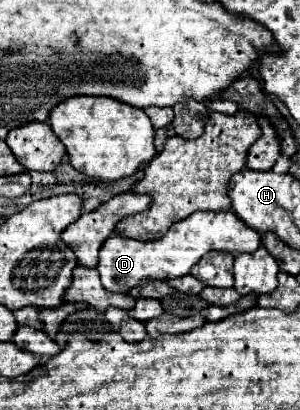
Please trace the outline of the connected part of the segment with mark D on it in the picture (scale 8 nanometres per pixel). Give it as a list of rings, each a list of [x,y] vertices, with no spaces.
[[[198,211],[184,221],[174,223],[160,241],[136,241],[124,235],[112,235],[100,249],[98,273],[102,285],[114,293],[128,293],[152,279],[176,279],[190,273],[190,269],[210,251],[222,253],[254,253],[260,247],[260,233],[240,221],[232,211]]]

